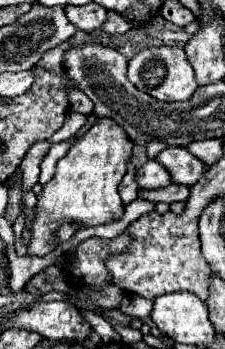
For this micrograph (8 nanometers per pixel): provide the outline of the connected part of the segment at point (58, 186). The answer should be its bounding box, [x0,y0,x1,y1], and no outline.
[28,118,134,256]

